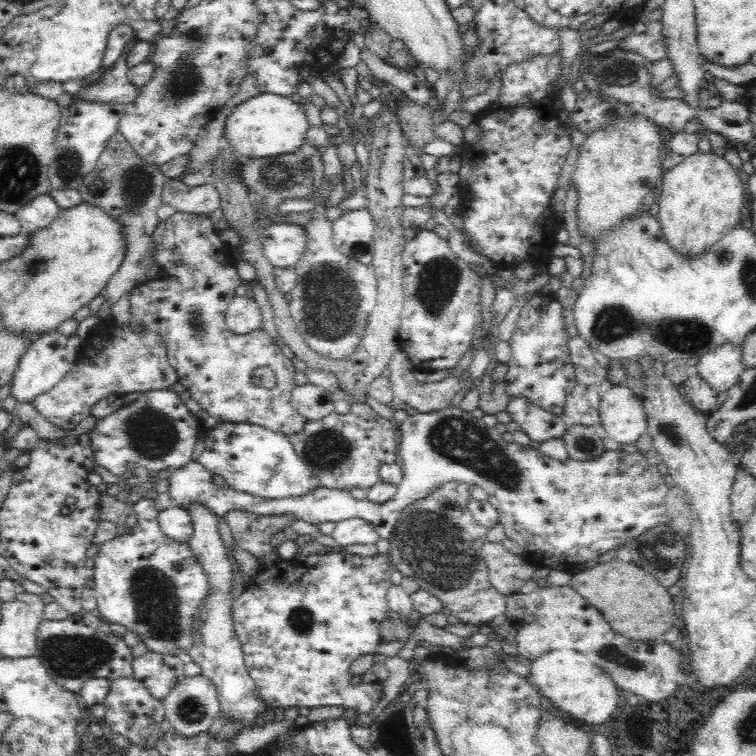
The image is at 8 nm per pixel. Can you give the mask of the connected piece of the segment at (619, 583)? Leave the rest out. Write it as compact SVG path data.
M612 559L607 563L598 563L571 575L569 586L602 615L616 634L626 636L628 640L658 640L672 628L672 598L656 582L656 578L631 562Z

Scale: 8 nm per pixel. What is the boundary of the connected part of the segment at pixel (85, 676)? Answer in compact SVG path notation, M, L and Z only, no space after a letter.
M82 610L80 614L69 615L66 620L43 620L37 628L37 641L33 655L42 661L45 671L58 686L67 691L77 692L81 685L91 678L114 680L118 677L131 677L131 662L133 659L130 653L131 649L126 646L122 637L114 636L110 632L107 621L104 621L95 612Z

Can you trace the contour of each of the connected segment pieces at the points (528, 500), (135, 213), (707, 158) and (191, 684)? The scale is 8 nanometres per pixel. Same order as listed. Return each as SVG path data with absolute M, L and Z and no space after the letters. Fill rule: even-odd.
M457 406L444 408L432 414L414 413L408 415L402 424L398 424L402 438L398 455L402 459L402 480L396 488L394 497L382 505L374 505L365 500L355 500L349 490L340 488L318 488L313 494L302 499L281 499L266 501L244 493L238 493L228 486L219 491L212 480L212 473L200 465L190 464L179 470L173 470L172 485L168 486L168 498L175 505L188 505L198 502L206 504L215 516L224 518L229 510L245 510L260 516L282 516L292 514L299 520L319 526L324 522L335 524L347 519L358 518L374 526L381 539L388 539L399 522L402 511L410 504L426 498L444 482L462 482L464 485L482 487L488 495L487 501L499 512L501 524L508 539L514 540L525 552L554 552L548 554L544 567L566 569L554 564L585 563L596 560L600 554L625 547L645 534L650 528L658 527L666 521L666 507L663 506L669 488L664 475L658 473L656 465L650 464L642 453L623 452L622 450L604 450L594 460L575 460L568 456L566 460L554 460L552 457L534 450L530 445L521 445L516 441L502 439L502 433L496 427L488 428L483 419L475 418L471 412Z
M116 132L108 140L104 152L100 154L96 168L75 188L85 203L102 207L106 213L116 217L124 225L126 259L102 292L103 300L111 306L114 306L124 294L134 290L135 286L161 277L160 267L152 263L150 235L158 222L157 210L162 204L161 194L166 180L158 166L146 164L138 158Z
M710 152L696 153L663 173L652 209L673 253L696 258L739 224L740 209L747 199L746 180L739 170Z
M204 675L184 677L162 701L165 717L170 721L171 728L186 737L208 731L214 719L222 713L216 685Z

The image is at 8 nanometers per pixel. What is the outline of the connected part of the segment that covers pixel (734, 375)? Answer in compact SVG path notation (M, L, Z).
M724 344L699 358L697 375L717 394L728 392L746 370L741 363L741 347Z

